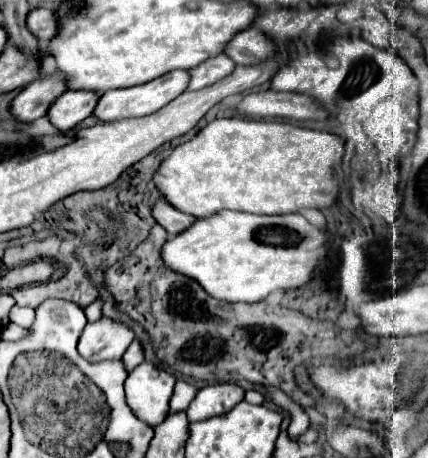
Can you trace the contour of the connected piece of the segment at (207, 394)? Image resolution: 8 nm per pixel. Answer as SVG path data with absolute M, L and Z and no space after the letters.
M214 384L210 388L202 388L192 404L188 406L186 414L190 422L208 420L214 416L222 416L230 412L238 402L244 400L244 390L236 384Z

